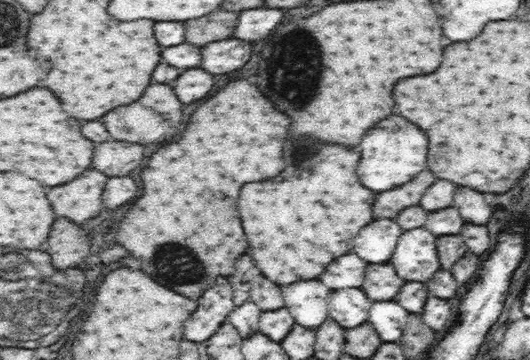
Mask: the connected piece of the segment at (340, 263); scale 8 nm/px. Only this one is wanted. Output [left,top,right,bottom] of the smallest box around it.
[320,253,366,289]

